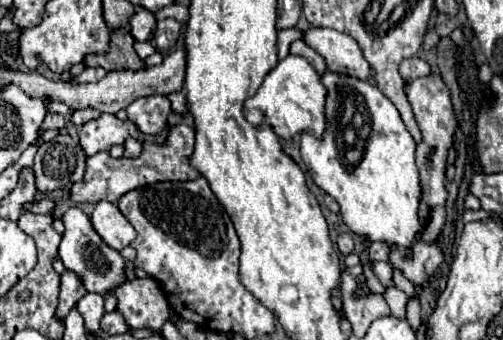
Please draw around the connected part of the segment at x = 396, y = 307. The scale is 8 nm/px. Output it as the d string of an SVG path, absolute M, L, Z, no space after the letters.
M386 286L386 290L384 290L384 298L386 298L388 306L390 306L390 312L392 312L396 318L404 318L408 296L406 296L402 290L394 288L394 286Z

